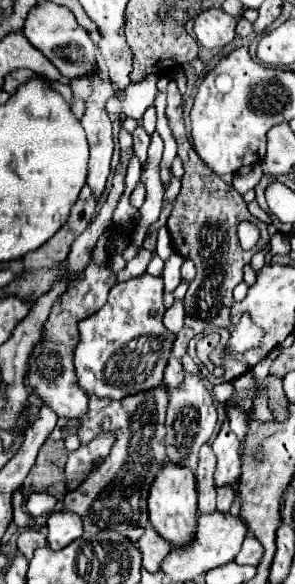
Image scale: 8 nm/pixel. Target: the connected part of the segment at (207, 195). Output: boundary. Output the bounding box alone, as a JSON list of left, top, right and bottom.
[167,79,269,359]

